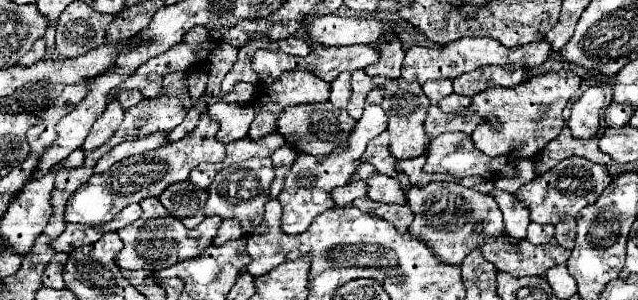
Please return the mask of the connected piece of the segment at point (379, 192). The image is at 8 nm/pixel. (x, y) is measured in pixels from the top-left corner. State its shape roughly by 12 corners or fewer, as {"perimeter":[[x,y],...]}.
{"perimeter":[[361,163],[351,181],[365,181],[380,203],[407,203],[397,179]]}

